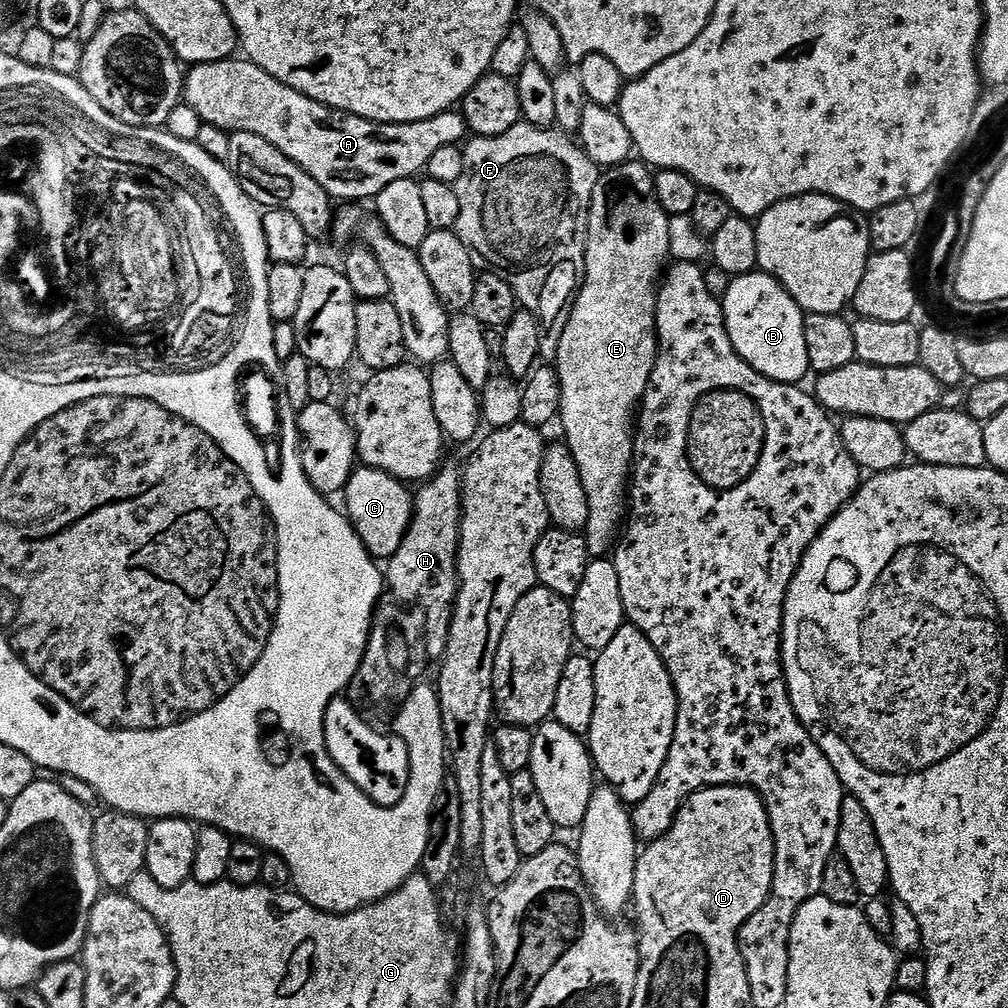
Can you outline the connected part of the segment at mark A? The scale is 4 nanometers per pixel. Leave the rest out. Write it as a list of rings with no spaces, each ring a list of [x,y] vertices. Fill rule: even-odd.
[[[229,58],[209,64],[191,65],[184,76],[182,100],[197,111],[205,124],[223,128],[229,134],[245,132],[258,134],[258,138],[266,138],[270,146],[282,150],[286,158],[290,158],[299,168],[306,170],[306,174],[310,174],[314,182],[318,182],[318,186],[326,189],[329,196],[337,201],[344,200],[340,202],[371,201],[382,190],[386,190],[390,182],[419,177],[426,168],[425,122],[380,124],[377,120],[337,112],[336,109],[328,108],[306,94],[278,82],[278,78],[266,74],[266,70],[262,70],[247,58]]]

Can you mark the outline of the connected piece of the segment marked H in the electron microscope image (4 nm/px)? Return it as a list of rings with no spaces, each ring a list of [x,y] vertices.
[[[445,463],[435,476],[423,481],[419,488],[420,493],[417,491],[414,496],[412,524],[406,530],[406,538],[402,538],[398,554],[394,554],[386,564],[386,588],[397,601],[412,604],[408,606],[419,605],[427,616],[424,644],[430,655],[440,658],[448,645],[456,590],[460,587],[456,556],[460,553],[461,469]]]

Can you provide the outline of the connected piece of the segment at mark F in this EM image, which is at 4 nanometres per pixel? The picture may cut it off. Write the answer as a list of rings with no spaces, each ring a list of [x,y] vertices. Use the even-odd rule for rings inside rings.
[[[527,122],[515,124],[506,130],[506,134],[469,139],[469,144],[462,148],[462,178],[454,186],[458,194],[458,222],[454,231],[472,250],[475,259],[508,282],[519,303],[539,317],[544,327],[540,347],[548,354],[558,350],[562,327],[557,325],[567,317],[569,305],[580,291],[592,195],[602,175],[601,169],[584,153],[579,143],[572,141],[571,144],[568,140],[571,139],[559,131],[535,128]]]

